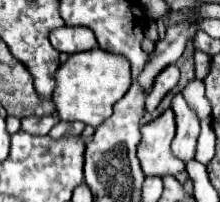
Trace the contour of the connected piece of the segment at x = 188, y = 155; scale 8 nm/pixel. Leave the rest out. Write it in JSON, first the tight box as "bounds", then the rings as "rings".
{"bounds":[171,93,199,161],"rings":[[[177,93],[171,101],[171,109],[175,111],[177,117],[177,135],[173,141],[173,153],[181,161],[189,161],[195,155],[195,145],[199,137],[199,119],[197,113],[189,107],[185,97]]]}

